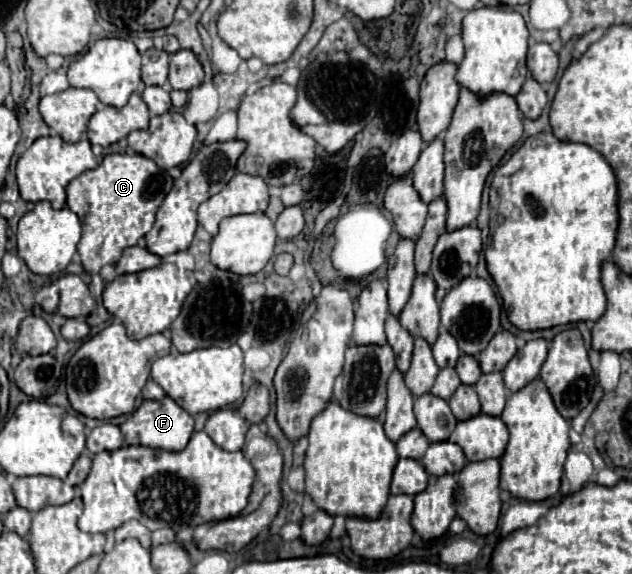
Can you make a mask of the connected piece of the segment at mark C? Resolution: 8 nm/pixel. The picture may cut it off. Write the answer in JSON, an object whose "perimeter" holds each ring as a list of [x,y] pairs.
{"perimeter":[[[108,154],[98,168],[74,178],[66,186],[66,206],[82,220],[78,254],[84,270],[98,274],[102,266],[116,264],[124,248],[136,246],[150,232],[156,210],[170,188],[170,174],[140,154]]]}

